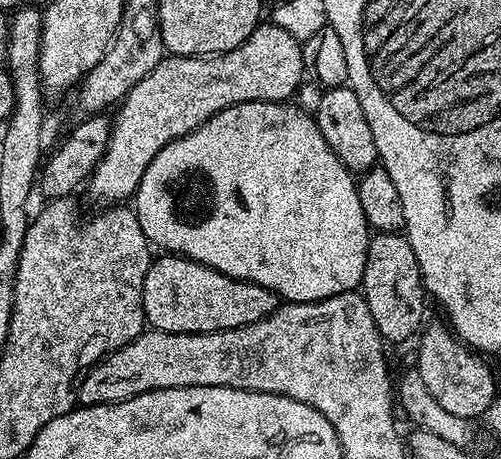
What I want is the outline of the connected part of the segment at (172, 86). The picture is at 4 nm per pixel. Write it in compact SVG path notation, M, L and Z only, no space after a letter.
M261 22L253 30L253 34L245 38L240 48L228 52L216 52L214 56L168 55L152 72L145 74L145 78L141 78L141 82L137 82L137 86L133 86L133 90L129 90L129 94L124 96L118 105L119 113L113 116L111 137L105 154L89 177L92 198L107 200L103 202L130 201L139 188L149 162L153 162L153 158L157 158L157 154L162 148L169 146L169 142L197 130L197 126L213 118L213 114L234 104L254 100L290 101L298 93L299 86L304 83L304 80L302 43L297 38L293 38L289 30L273 22Z

